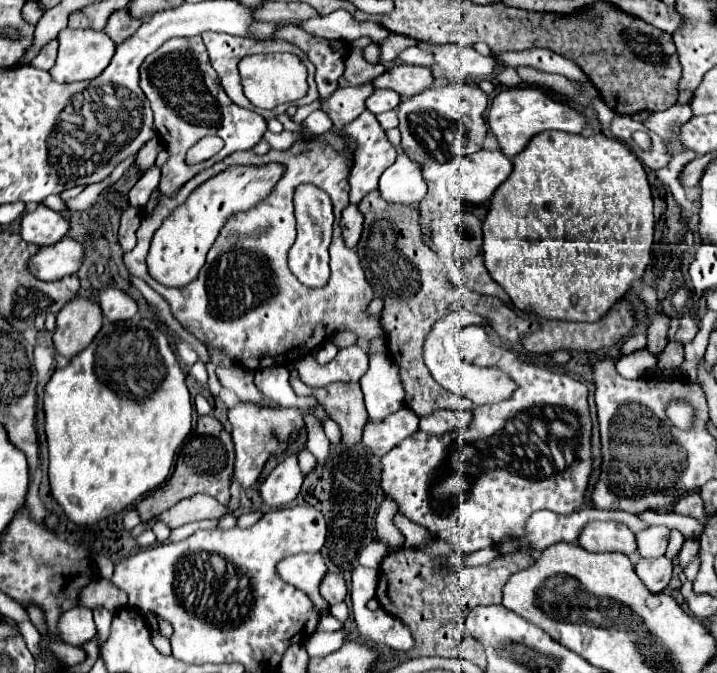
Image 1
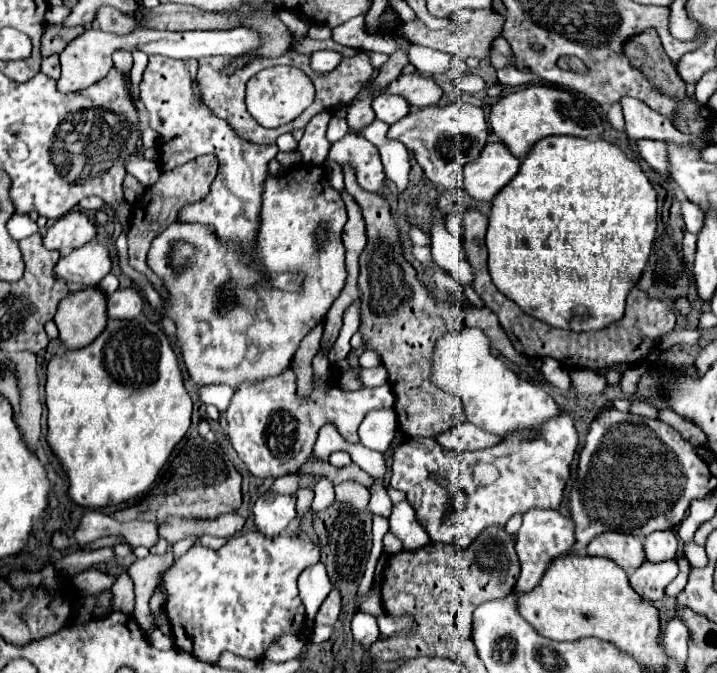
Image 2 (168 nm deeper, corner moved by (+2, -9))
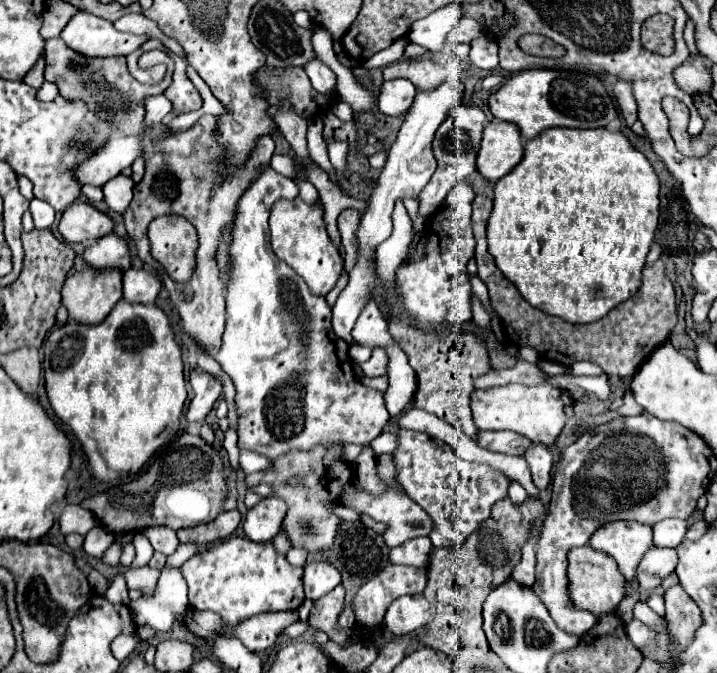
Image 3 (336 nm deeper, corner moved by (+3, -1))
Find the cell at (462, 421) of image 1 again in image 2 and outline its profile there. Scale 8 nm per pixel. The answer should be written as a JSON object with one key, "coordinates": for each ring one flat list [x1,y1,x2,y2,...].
{"coordinates":[[465,422,459,424,457,428,443,432,441,436,435,438,441,446,451,448,451,450,483,450,483,448,491,448,497,446,501,442,499,436,493,436,489,432,481,432,481,428,473,428,473,424]]}

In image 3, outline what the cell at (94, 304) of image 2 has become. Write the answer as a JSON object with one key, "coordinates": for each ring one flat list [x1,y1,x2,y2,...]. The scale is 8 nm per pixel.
{"coordinates":[[86,268,84,272,76,272,66,278,62,286,62,306,68,310,68,316,82,324,98,324,108,316,114,304,122,298,122,272,118,268,94,270]]}

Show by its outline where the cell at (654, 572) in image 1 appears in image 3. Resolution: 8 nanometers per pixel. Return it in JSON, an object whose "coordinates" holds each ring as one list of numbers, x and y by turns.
{"coordinates":[[650,548,636,568,636,580,640,590,654,590,662,580,676,570,678,556,672,548]]}

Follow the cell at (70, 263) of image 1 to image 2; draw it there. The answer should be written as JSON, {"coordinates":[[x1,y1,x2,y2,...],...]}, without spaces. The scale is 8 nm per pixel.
{"coordinates":[[93,240,63,256,55,272,67,282,75,282,81,286,97,286,111,272,111,266,113,260,109,248]]}

